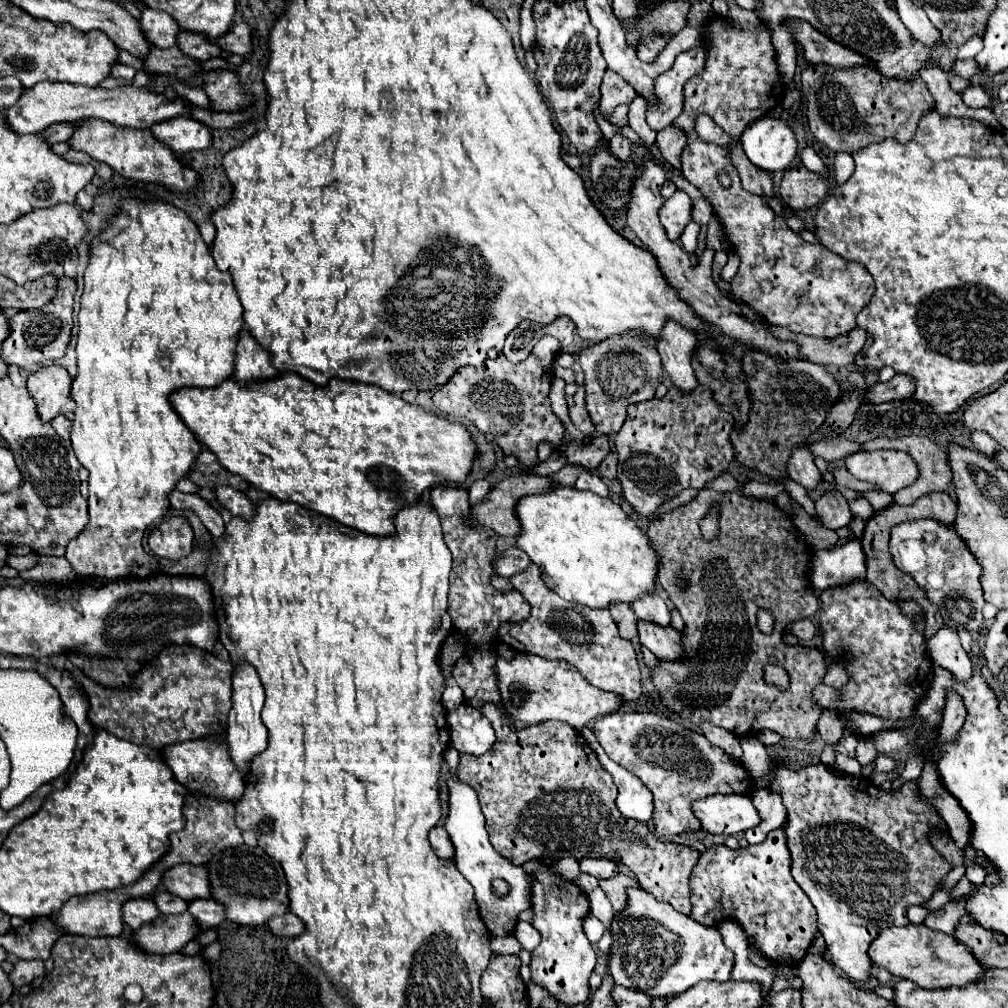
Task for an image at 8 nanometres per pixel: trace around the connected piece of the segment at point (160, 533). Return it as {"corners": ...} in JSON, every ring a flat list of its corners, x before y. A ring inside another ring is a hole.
{"corners":[[173,516,155,526,149,534,149,548,155,556,177,560,192,551,194,533,183,516]]}

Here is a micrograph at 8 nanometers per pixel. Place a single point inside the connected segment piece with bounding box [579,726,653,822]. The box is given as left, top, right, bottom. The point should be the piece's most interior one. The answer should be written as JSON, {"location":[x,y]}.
{"location":[634,801]}

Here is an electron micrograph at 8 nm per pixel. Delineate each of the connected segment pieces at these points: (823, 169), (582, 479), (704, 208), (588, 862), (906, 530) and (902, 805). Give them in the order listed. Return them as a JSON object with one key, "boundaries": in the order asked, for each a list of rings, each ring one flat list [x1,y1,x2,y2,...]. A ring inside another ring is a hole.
{"boundaries":[[[806,147,802,151,800,162,806,168,820,174,824,178,828,178,830,176,830,170,812,147]],[[581,472,577,482,575,482,575,488,577,490,591,490,591,492,595,492,599,496,609,496,607,484,595,472]],[[695,200,693,202,693,220,699,224,707,224,709,218,713,216,713,206,705,200]],[[581,858,579,868,581,868,581,872,595,876,597,880,611,878,611,876,619,874,617,864,613,860,607,860,607,858]],[[917,520,917,522,903,522,903,524,897,524,893,530,891,530,891,554,893,554,893,560,897,564,897,568,905,570,903,568,903,562,899,558,899,544,903,538,917,538,919,544,923,546,923,552,925,552,925,566,921,570,915,570,911,572,911,576,917,580,917,582,933,582,933,578,937,578,937,586,931,586,931,588,925,588,927,590,927,596,933,604,941,604,941,616,945,620,947,626,951,628,965,628,965,630,979,630,981,624,983,624,983,614,981,614,981,608,985,604,983,600,983,592,981,592,981,584,979,584,979,564,975,562,975,556,971,556,969,548,965,546,965,542,959,538,959,534,955,534,953,526,939,526,937,520],[957,600,967,600,969,602,969,608,971,608,971,614,963,616,959,610,957,610]],[[755,736,741,740,741,746,743,768,751,774,751,778,757,780,769,774,775,776,769,788,781,794,787,808,783,830,787,836,787,848,791,852,791,874,817,910,817,926,819,932,825,936,831,962,841,968,843,974,851,980,865,982,871,976,869,970,873,968,871,960,867,960,867,948,849,948,849,940,871,942,879,934,879,930,891,924,909,924,907,908,911,904,927,902,939,888,939,882,953,868,939,856,927,836,933,824,937,824,937,828,941,830,947,830,947,826,943,824,943,820,939,820,939,814,927,804,927,800,913,792,915,782,907,782,897,792,885,792,867,776,837,774,825,764,805,766,799,770,775,764,767,748]]]}

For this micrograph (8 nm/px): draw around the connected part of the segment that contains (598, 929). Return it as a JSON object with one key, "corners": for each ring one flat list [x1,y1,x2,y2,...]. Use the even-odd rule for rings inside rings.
{"corners":[[589,914,589,916,585,918,583,928,585,928,585,936,587,936,587,940,589,940,591,944,597,944,597,942,601,940,601,936,605,934,605,926,603,926,603,922,599,922,593,914]]}

